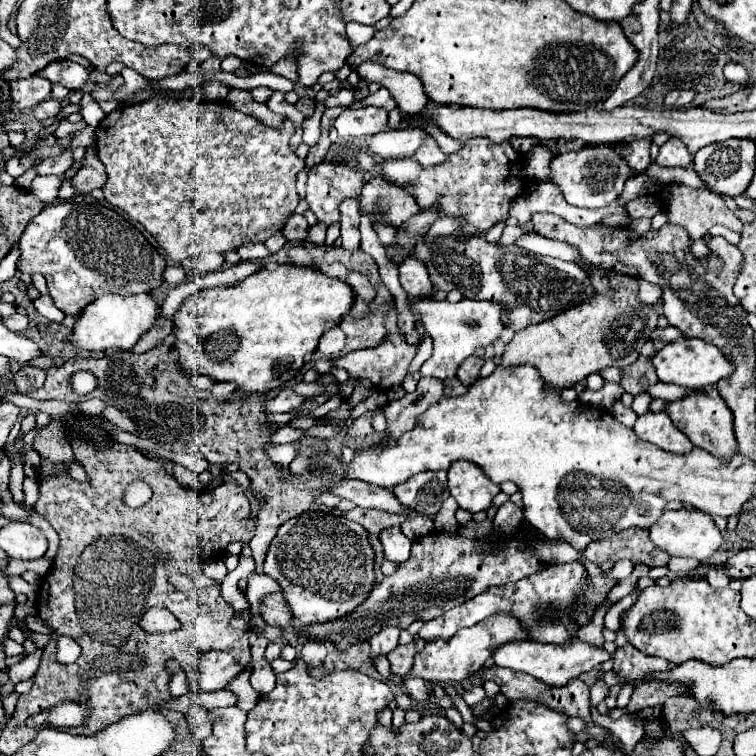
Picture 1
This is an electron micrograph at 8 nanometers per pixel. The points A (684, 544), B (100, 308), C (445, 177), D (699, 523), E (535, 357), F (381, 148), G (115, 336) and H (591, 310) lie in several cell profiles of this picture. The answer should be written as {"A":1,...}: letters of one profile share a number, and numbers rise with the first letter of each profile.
{"A":1,"B":2,"C":3,"D":1,"E":4,"F":5,"G":2,"H":4}

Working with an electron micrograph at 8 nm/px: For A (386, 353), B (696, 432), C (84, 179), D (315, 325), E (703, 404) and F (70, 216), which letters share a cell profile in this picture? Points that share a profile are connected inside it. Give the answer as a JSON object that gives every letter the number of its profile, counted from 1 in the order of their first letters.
{"A":1,"B":2,"C":3,"D":4,"E":2,"F":5}

